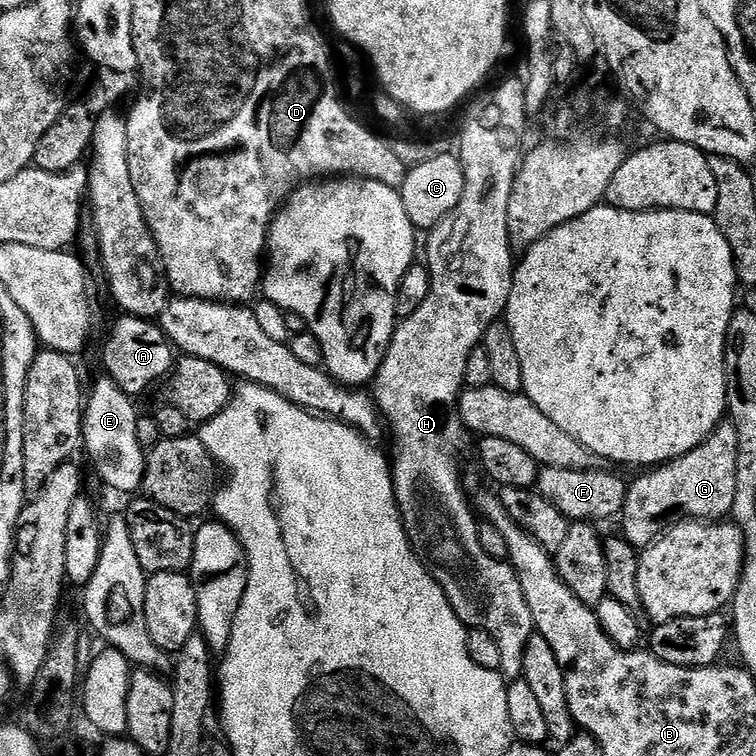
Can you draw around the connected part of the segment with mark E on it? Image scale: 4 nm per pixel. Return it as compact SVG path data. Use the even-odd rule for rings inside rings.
M101 378L87 393L84 405L84 434L82 448L92 459L96 472L116 492L141 491L144 482L146 451L136 436L138 414L133 397L125 394L110 379Z

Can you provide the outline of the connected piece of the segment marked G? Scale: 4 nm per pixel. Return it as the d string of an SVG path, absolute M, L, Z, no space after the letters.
M722 422L690 454L645 472L645 476L629 483L622 513L622 535L637 550L647 548L660 539L665 529L681 520L720 522L731 513L734 485L738 483L738 430L730 422Z

